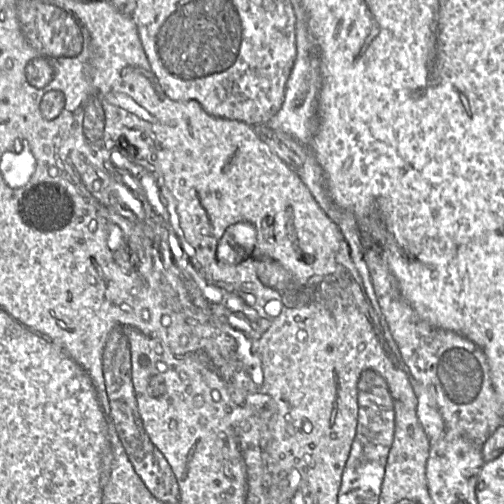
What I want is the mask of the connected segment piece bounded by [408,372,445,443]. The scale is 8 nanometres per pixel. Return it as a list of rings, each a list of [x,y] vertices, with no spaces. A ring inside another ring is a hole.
[[[408,372],[408,380],[417,400],[416,414],[429,442],[439,439],[445,432],[443,418],[429,391]]]

